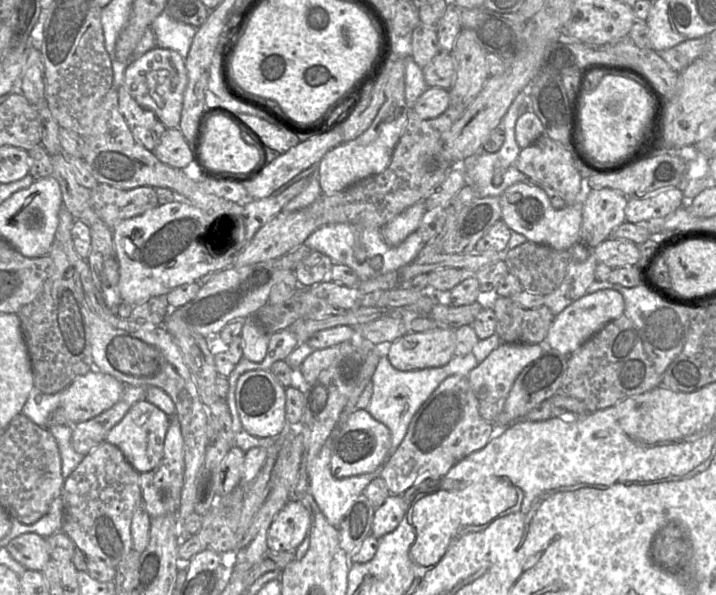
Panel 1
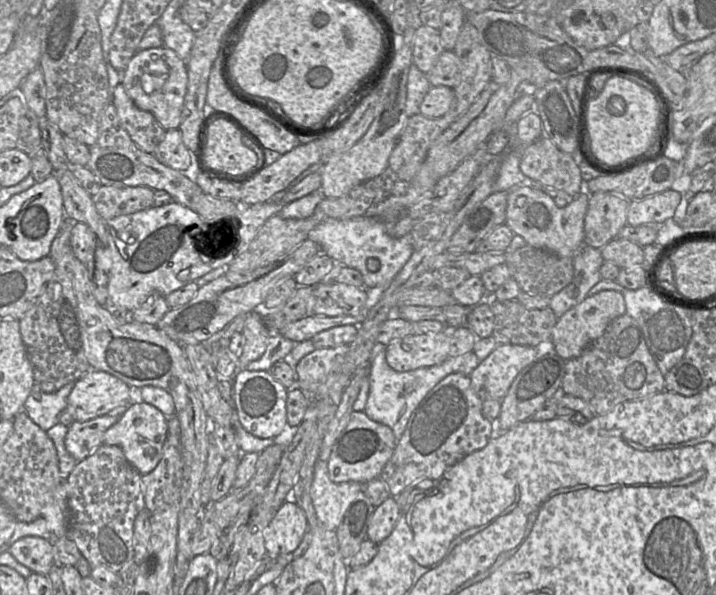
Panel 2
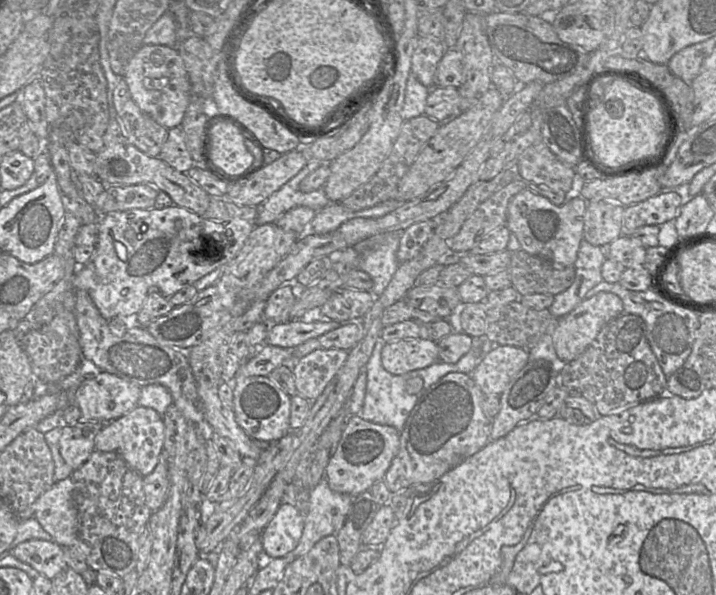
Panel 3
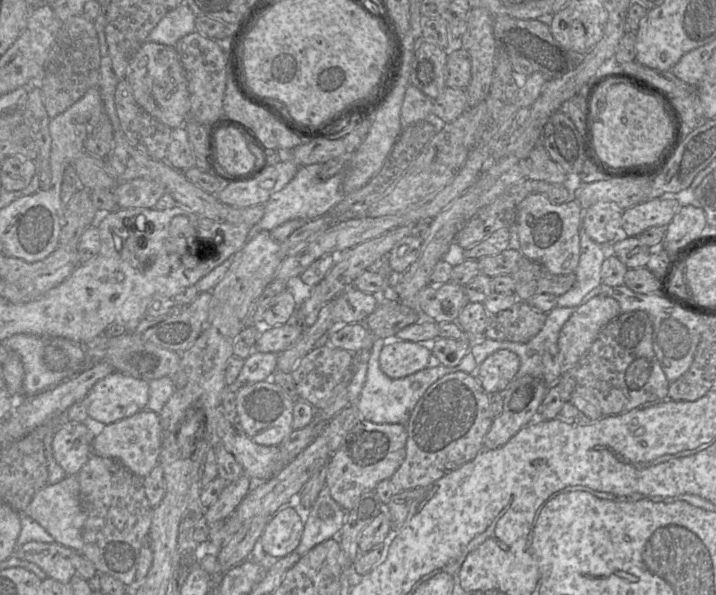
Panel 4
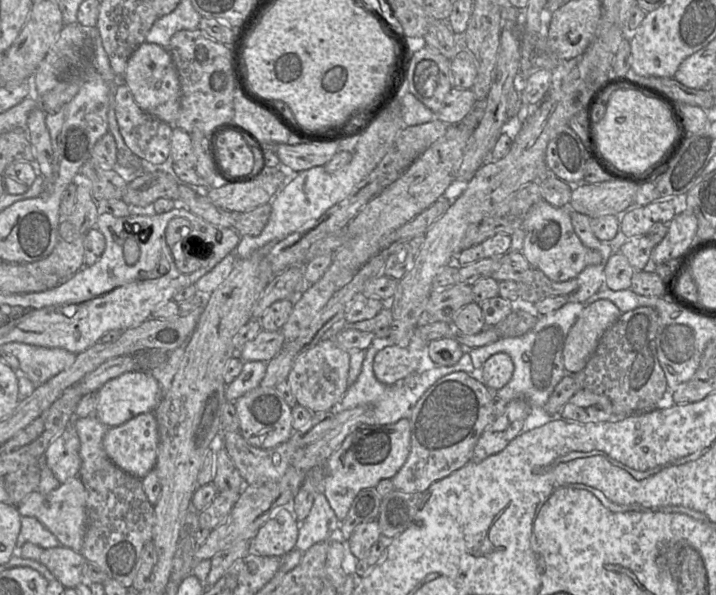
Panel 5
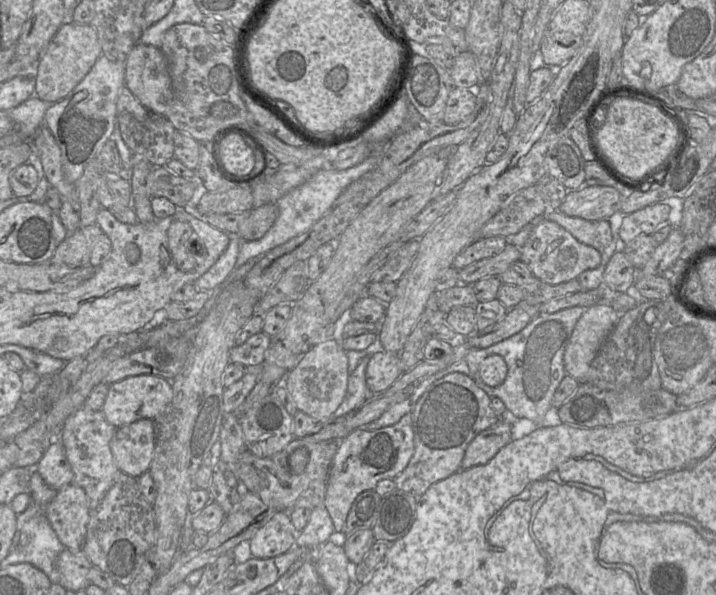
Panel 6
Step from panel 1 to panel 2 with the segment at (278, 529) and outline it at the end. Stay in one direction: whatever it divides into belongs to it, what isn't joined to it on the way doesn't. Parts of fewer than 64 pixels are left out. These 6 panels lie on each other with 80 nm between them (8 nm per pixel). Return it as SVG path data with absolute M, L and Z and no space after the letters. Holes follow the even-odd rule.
M293 499L286 500L264 532L268 557L293 552L301 543L309 525L303 510Z

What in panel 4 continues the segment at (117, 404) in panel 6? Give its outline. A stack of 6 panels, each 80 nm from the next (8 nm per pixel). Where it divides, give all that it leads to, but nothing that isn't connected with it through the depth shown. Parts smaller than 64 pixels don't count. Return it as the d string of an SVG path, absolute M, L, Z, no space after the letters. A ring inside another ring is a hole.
M114 371L99 380L82 400L87 406L89 422L108 425L146 409L149 399L149 382Z

